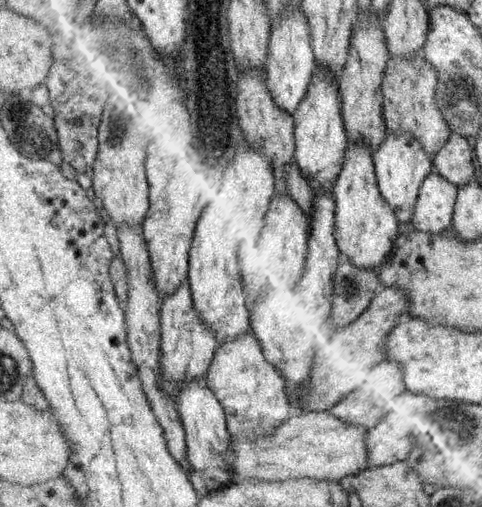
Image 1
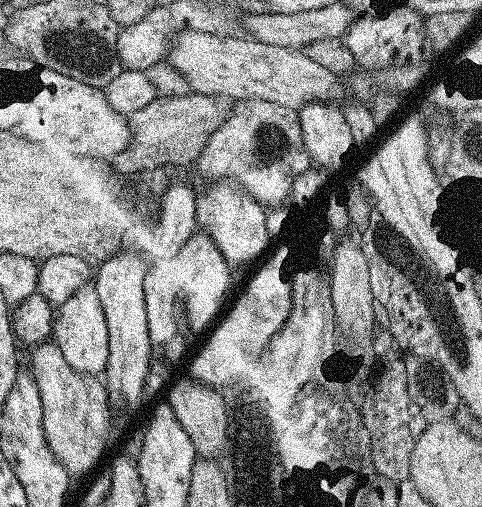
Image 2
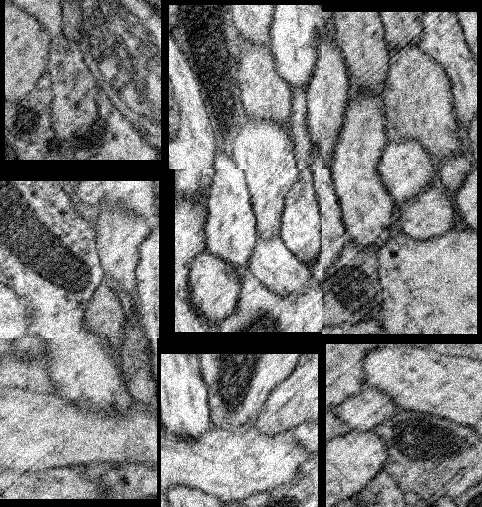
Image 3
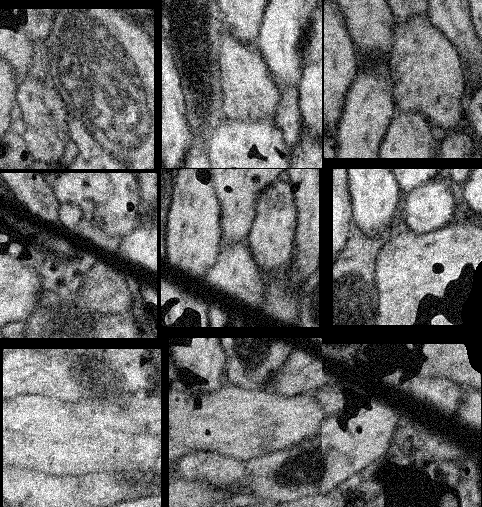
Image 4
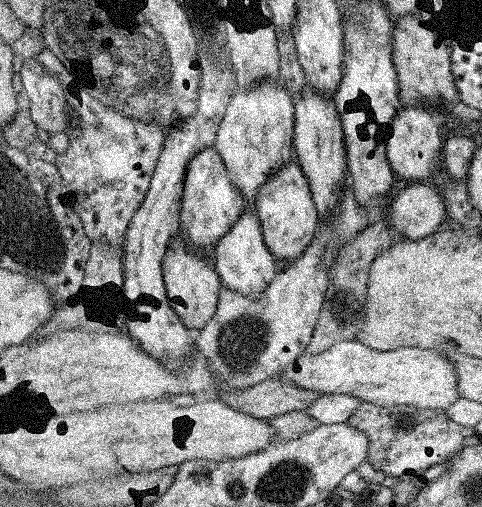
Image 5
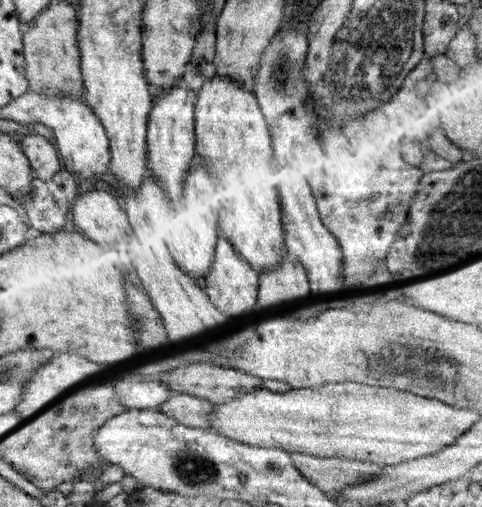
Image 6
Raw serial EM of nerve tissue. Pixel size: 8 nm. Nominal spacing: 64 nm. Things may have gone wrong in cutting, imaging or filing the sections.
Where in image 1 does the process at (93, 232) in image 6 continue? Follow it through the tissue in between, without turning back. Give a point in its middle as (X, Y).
(436, 207)

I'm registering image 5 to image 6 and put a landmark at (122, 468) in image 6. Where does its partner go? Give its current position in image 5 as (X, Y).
(341, 476)

